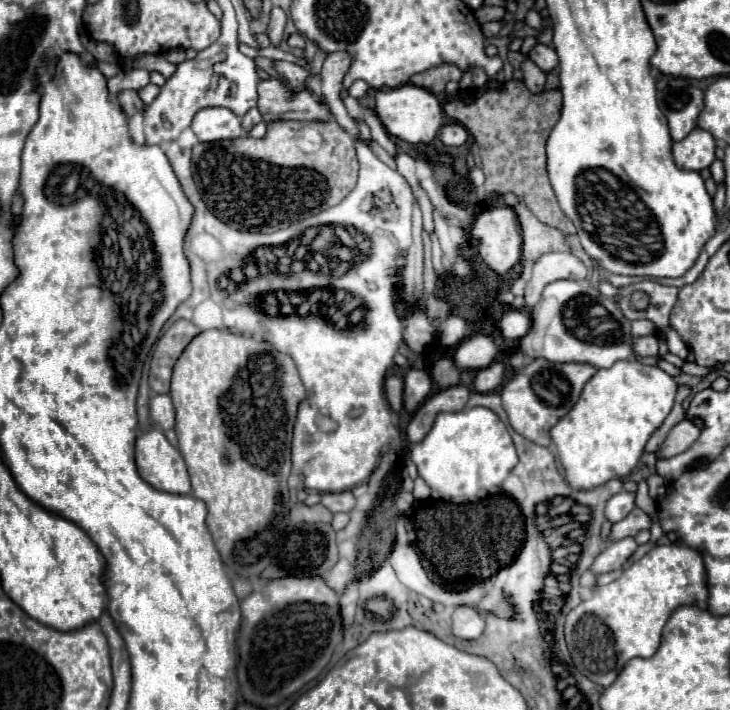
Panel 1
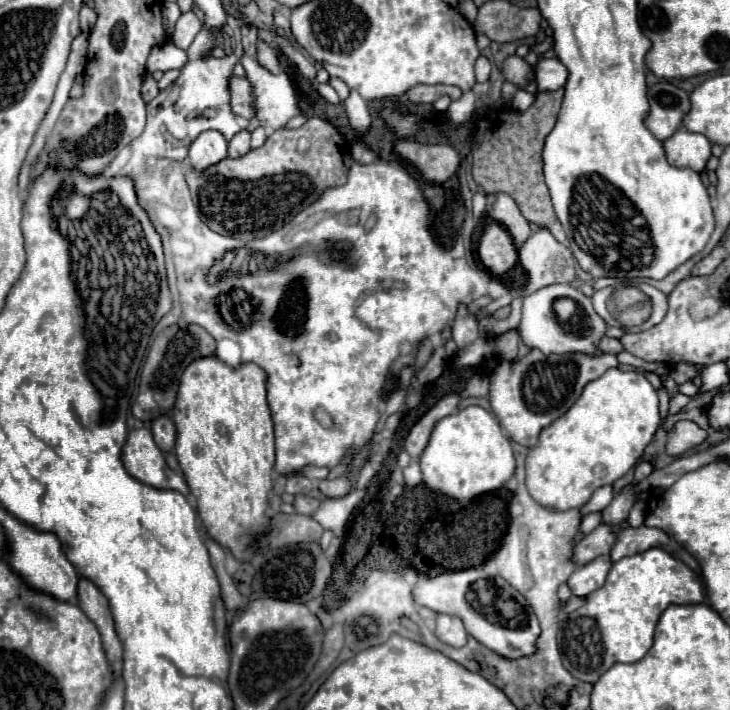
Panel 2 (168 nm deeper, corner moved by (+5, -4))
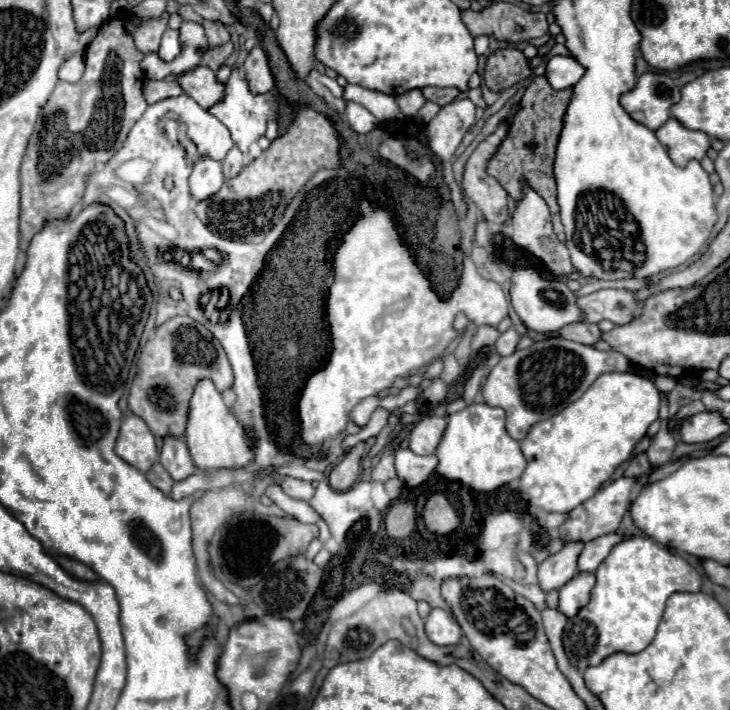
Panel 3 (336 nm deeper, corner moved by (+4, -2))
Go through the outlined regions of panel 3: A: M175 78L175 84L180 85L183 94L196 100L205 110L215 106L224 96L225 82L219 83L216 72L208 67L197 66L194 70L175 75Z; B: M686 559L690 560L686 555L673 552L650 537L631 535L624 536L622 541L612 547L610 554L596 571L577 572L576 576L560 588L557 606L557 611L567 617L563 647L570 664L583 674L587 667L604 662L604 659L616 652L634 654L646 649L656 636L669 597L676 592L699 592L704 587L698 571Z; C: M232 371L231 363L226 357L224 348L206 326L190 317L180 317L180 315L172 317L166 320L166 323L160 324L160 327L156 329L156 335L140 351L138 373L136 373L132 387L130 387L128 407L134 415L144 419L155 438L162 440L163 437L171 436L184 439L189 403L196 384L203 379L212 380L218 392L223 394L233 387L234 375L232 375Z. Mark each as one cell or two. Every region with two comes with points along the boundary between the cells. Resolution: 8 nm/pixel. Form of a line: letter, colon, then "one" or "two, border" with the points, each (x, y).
A: one
B: two, border (593, 573), (594, 583), (590, 590), (588, 602), (567, 620)
C: one

